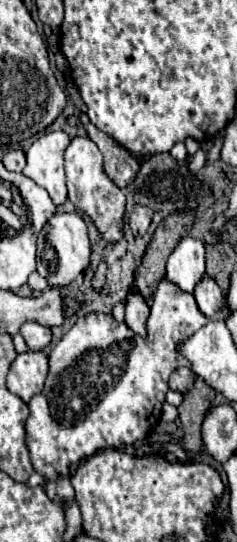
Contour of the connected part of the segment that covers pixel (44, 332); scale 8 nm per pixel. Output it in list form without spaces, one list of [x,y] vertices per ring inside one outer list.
[[[28,321],[22,325],[22,337],[30,351],[42,351],[52,341],[52,331],[48,327],[42,327],[34,321]]]

